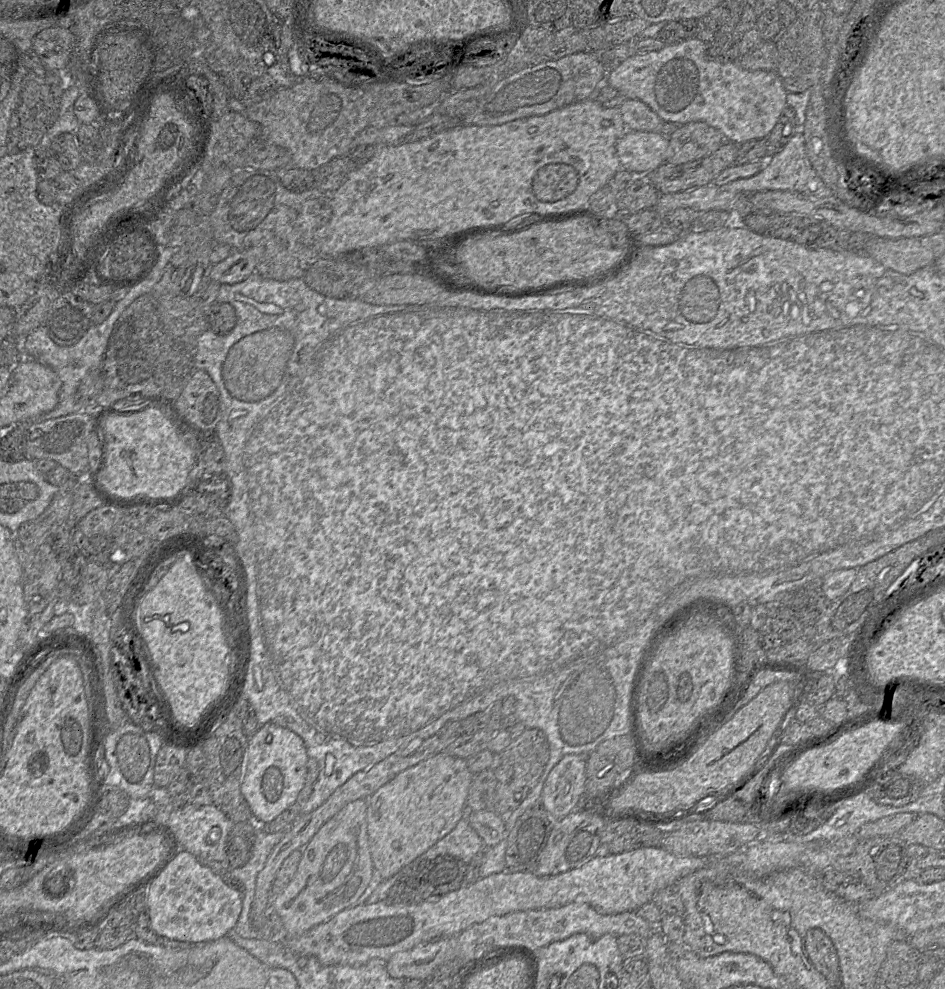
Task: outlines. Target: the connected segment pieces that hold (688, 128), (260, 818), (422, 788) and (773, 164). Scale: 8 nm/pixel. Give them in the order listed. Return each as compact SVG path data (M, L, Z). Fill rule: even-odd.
M689 122L669 136L667 161L684 164L706 157L718 150L726 139L724 135L705 122Z
M266 723L248 740L246 773L240 786L257 825L273 821L297 799L307 775L308 755L304 741L293 731Z
M441 751L400 772L366 799L369 847L374 868L382 879L394 876L405 865L426 852L452 831L459 820L466 815L467 793L473 775L468 769L466 760Z
M802 132L796 133L784 147L766 160L763 169L756 175L750 178L738 179L719 187L734 193L789 191L814 197L831 196L831 190L814 170L808 159Z

